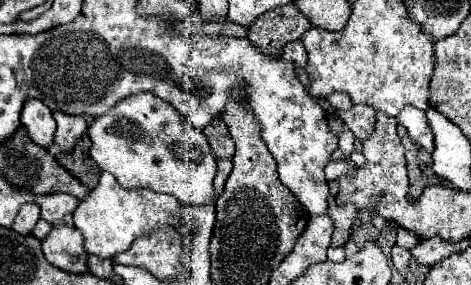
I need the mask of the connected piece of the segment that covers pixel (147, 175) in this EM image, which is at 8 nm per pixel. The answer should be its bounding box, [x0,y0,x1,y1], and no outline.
[88,93,216,205]

